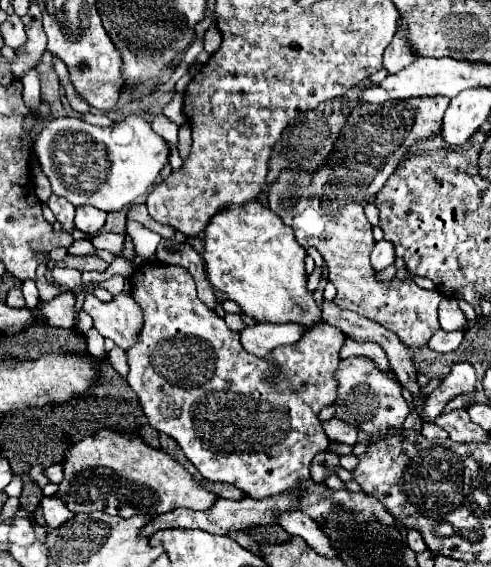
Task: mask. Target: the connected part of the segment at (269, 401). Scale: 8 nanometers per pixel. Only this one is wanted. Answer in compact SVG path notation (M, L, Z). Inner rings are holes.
M158 260L146 262L132 272L132 296L144 312L144 326L128 356L128 384L140 398L152 428L174 438L196 470L212 482L228 482L254 500L272 498L298 488L310 480L310 466L316 454L330 444L318 412L338 398L336 370L344 334L330 324L316 324L296 344L280 346L268 360L248 354L238 334L202 304L196 296L192 274L182 266L168 266Z

